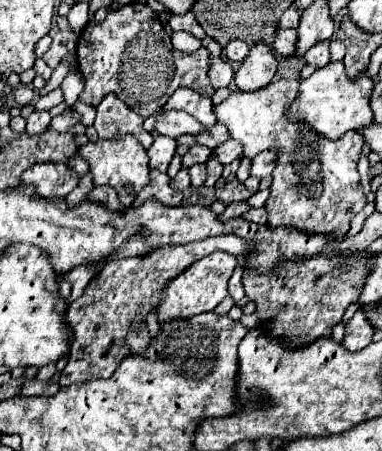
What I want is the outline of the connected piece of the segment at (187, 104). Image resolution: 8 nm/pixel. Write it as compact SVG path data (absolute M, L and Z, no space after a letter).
M185 87L177 89L177 91L173 93L173 97L169 97L169 101L165 103L165 109L157 111L157 115L167 113L169 109L189 113L189 115L193 115L199 123L203 123L205 127L213 127L213 123L215 123L211 99L209 99L209 97L203 97L203 95L199 95L199 93L195 93L193 89L185 89Z

